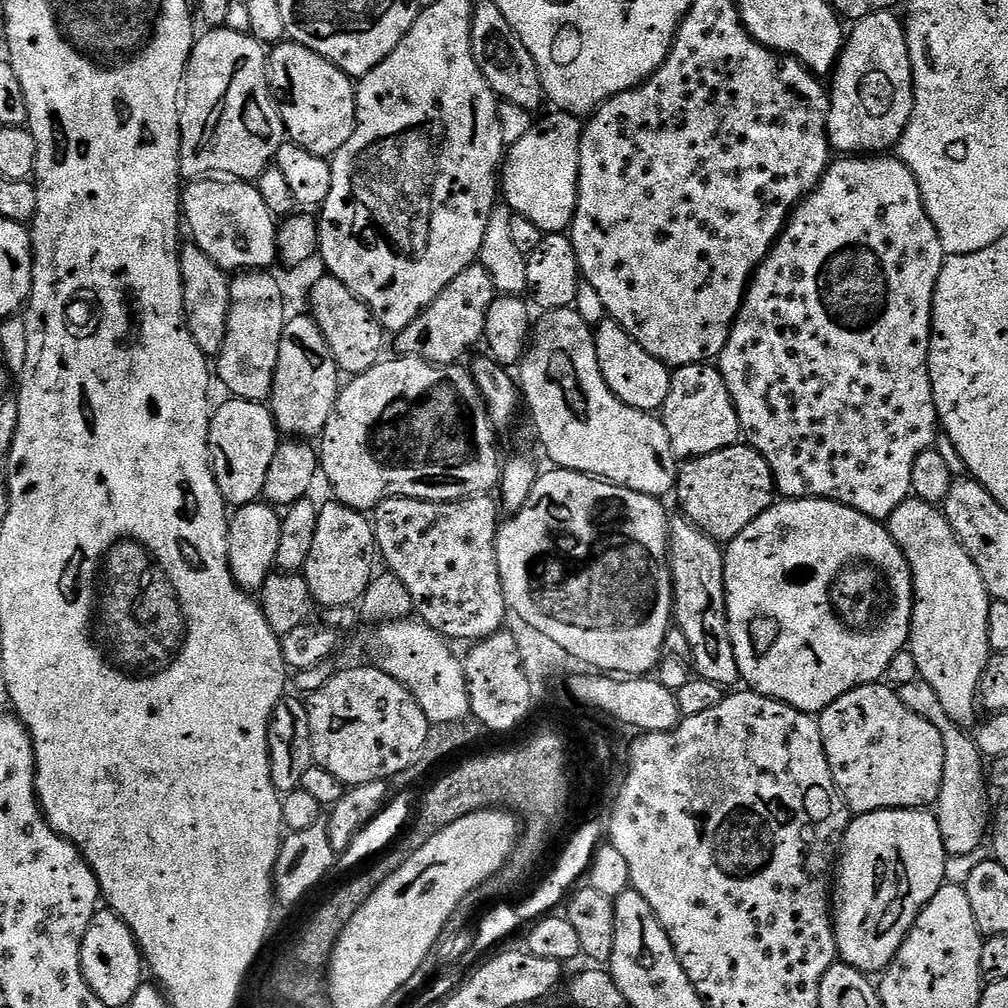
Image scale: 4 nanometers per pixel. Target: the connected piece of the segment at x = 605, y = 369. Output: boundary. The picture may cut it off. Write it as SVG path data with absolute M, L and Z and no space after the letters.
M605 318L601 324L595 325L596 353L598 354L598 370L602 370L602 378L606 378L606 386L626 406L637 408L643 412L655 413L663 409L666 402L666 394L670 394L672 385L672 372L667 364L646 354L622 326L611 318Z

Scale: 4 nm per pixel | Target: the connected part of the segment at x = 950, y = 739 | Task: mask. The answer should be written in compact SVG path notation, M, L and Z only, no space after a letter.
M915 680L897 689L902 704L930 722L943 738L942 790L936 803L935 817L939 822L943 848L949 857L968 856L985 843L992 817L991 793L988 785L986 760L978 750L975 739L963 733L964 730L953 722L934 688L925 680Z

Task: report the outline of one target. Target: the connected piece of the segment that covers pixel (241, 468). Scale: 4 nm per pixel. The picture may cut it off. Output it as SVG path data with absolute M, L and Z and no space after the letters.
M228 398L217 412L215 409L211 413L208 431L210 462L225 504L254 504L263 497L266 473L269 472L270 462L274 462L274 454L281 443L276 420L267 403Z

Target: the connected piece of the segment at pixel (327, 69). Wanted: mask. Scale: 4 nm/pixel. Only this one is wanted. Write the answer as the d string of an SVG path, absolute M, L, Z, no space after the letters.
M280 42L268 52L268 78L278 101L280 117L284 119L287 139L291 143L310 150L310 154L331 158L338 150L342 150L342 146L346 146L346 142L350 142L350 134L354 134L356 129L356 90L353 77L347 76L338 66L314 54L314 50L306 46Z

